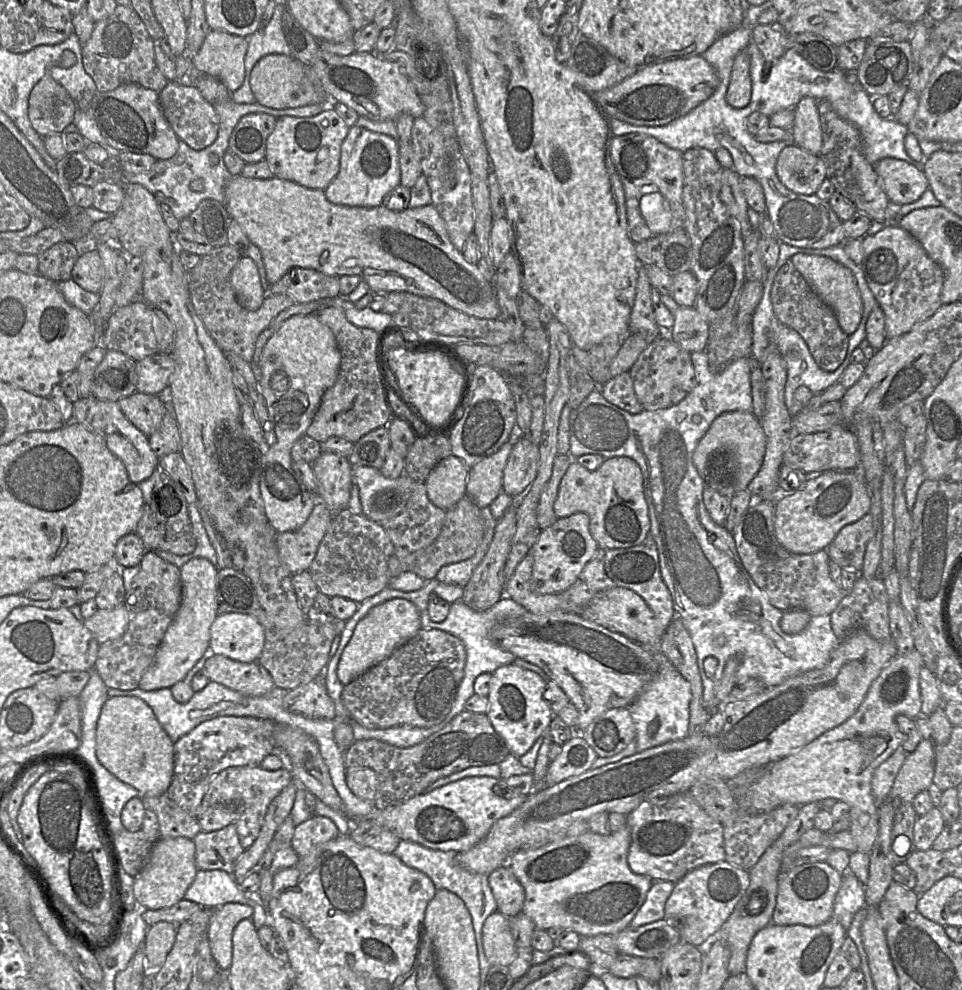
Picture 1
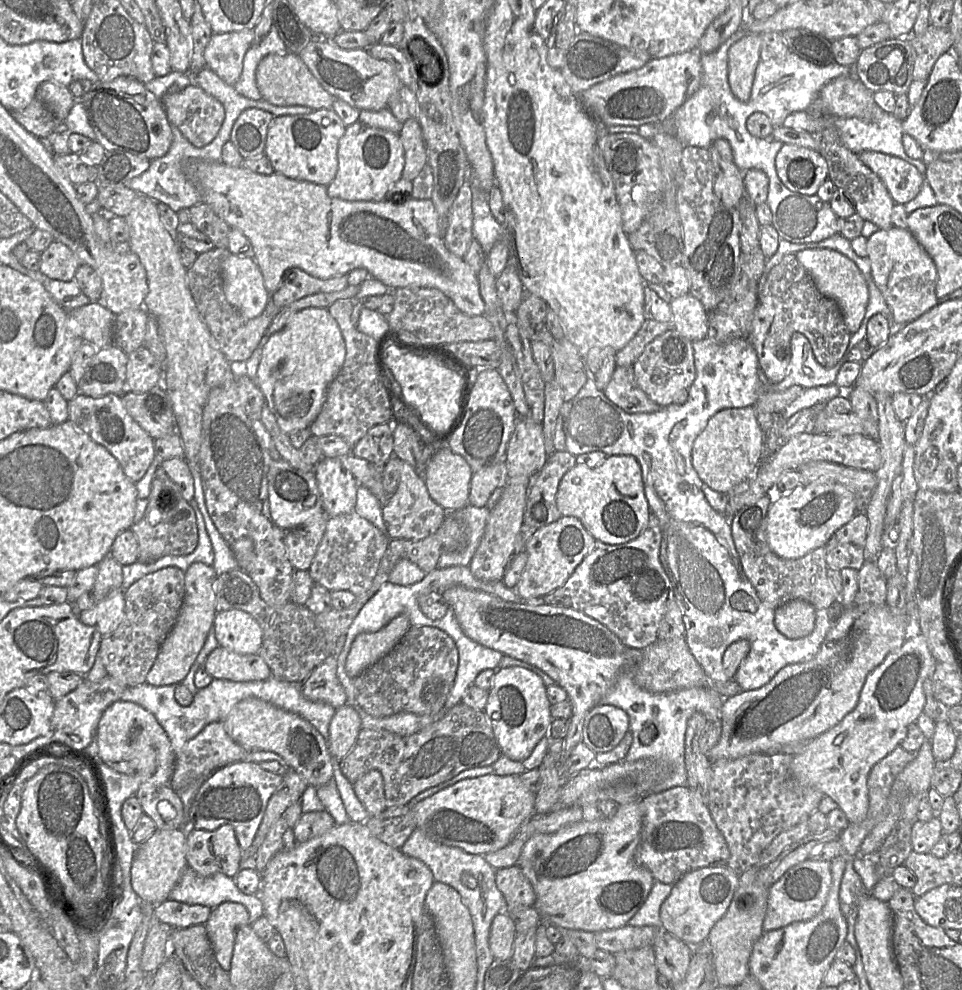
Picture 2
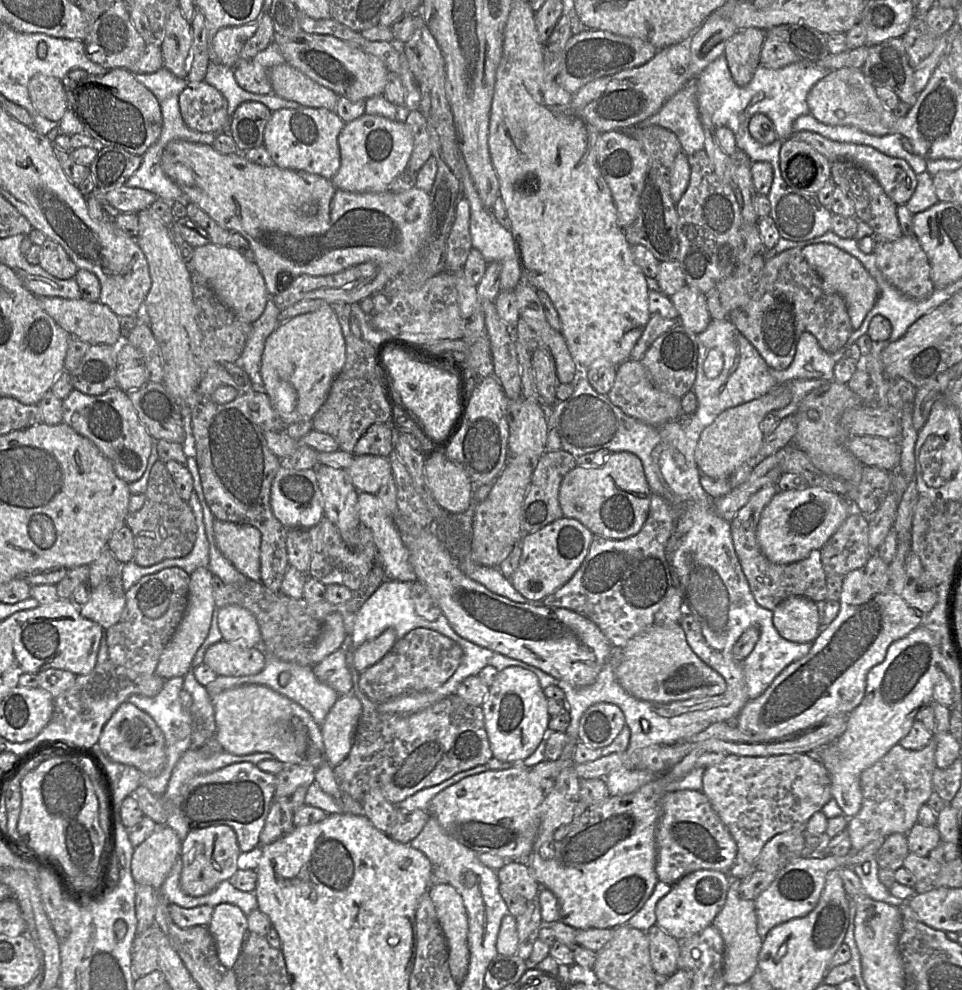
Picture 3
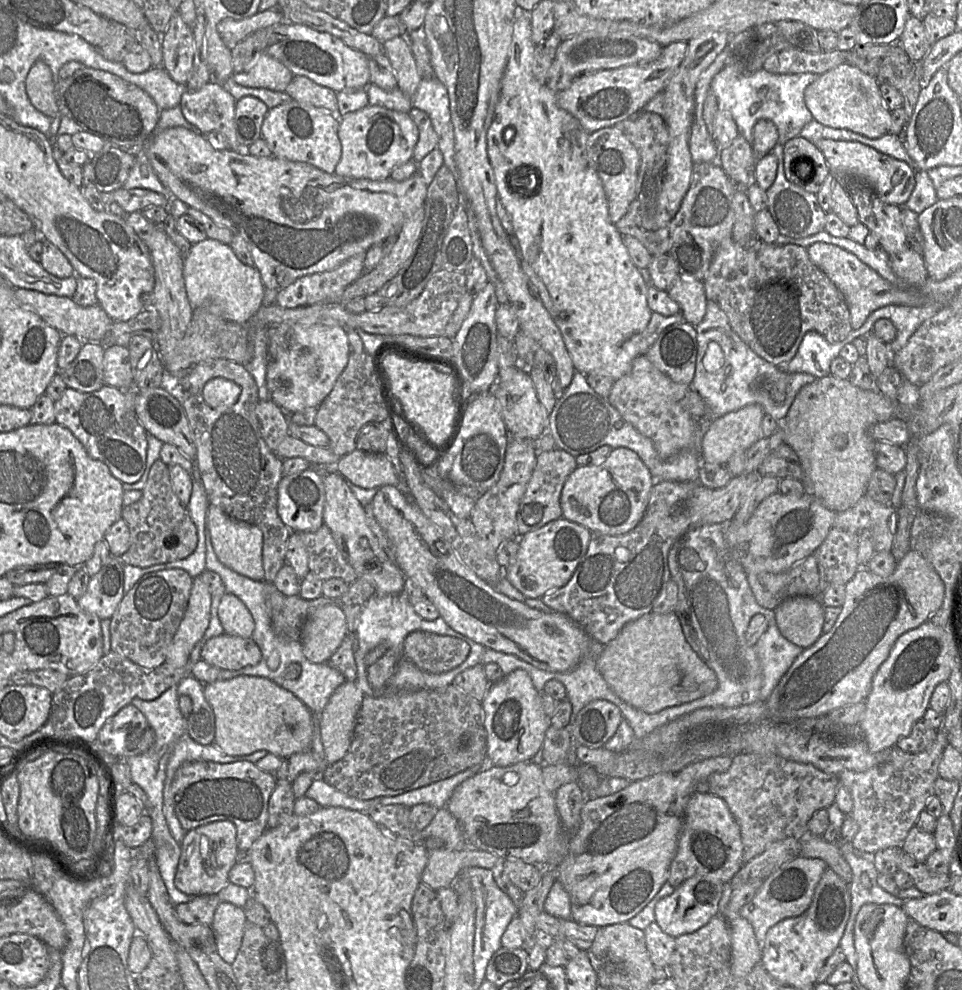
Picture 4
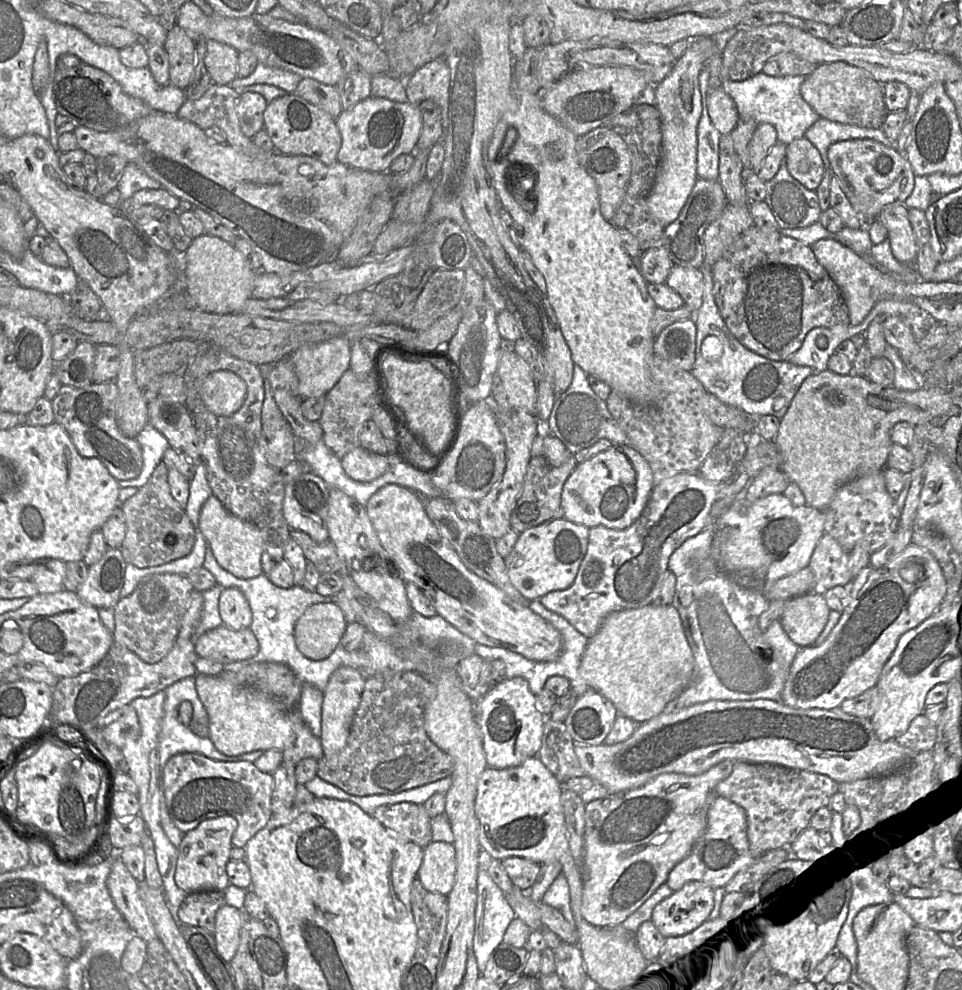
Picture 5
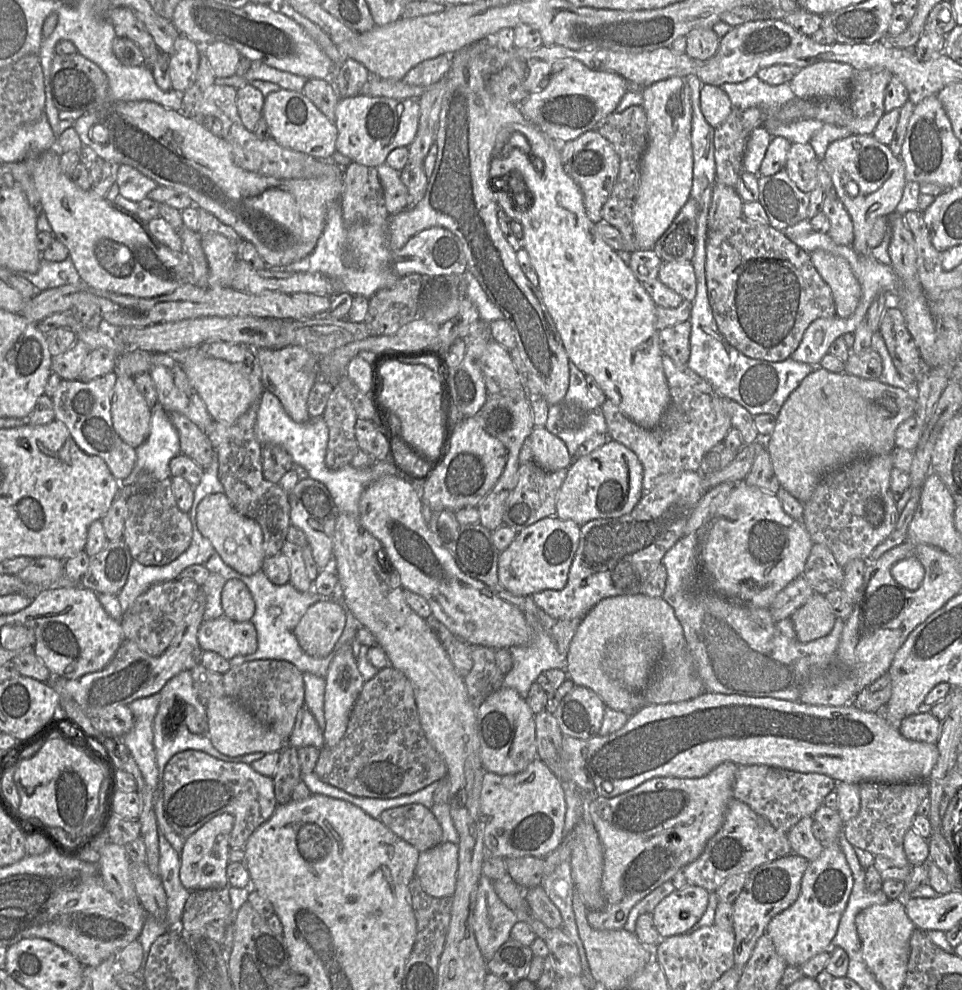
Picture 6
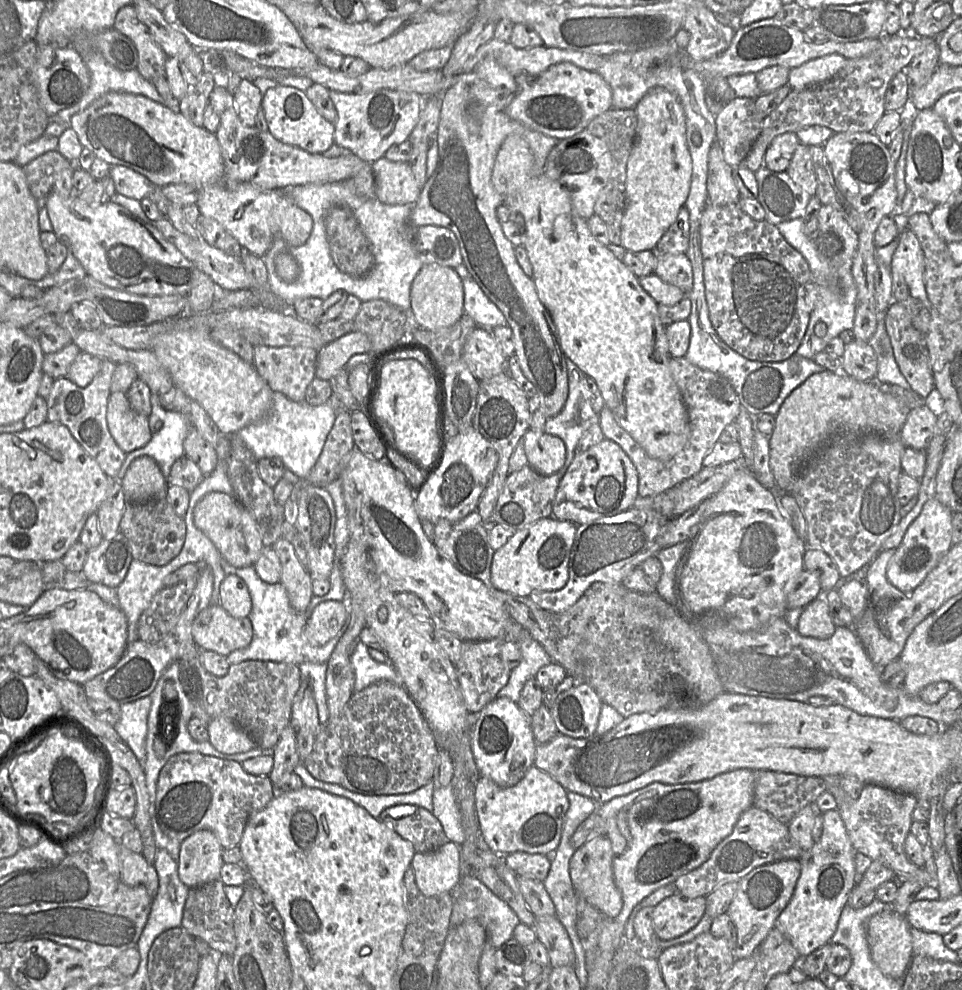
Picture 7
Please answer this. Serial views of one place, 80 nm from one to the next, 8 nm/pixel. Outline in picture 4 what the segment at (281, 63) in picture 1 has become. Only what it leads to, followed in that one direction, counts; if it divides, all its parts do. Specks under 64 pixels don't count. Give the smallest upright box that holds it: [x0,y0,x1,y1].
[285,76,337,115]

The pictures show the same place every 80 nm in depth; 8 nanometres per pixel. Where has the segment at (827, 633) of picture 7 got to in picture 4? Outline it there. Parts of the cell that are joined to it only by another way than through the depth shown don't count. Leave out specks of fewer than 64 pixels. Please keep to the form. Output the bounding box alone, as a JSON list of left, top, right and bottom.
[775,596,824,649]

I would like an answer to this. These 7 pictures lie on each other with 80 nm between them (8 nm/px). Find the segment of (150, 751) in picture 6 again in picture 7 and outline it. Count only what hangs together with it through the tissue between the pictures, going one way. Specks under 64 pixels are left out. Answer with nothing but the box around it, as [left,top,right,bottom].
[113,696,150,767]

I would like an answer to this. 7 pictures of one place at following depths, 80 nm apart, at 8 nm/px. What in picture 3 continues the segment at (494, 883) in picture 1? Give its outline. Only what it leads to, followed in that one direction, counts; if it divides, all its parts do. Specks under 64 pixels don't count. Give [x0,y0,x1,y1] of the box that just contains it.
[497,861,541,901]

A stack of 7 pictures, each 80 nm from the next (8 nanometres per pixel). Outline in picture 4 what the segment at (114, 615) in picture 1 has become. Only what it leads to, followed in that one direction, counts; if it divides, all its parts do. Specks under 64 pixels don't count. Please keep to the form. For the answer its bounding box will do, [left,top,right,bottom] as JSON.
[77,557,125,619]

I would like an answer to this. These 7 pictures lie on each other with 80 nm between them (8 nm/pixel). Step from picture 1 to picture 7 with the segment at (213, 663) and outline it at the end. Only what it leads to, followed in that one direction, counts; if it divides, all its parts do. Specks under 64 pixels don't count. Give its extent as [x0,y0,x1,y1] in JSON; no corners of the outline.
[191,604,253,656]

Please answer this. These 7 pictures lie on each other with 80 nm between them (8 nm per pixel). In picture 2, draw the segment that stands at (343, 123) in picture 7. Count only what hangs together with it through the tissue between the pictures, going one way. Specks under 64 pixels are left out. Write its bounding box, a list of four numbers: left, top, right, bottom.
[326,121,404,201]

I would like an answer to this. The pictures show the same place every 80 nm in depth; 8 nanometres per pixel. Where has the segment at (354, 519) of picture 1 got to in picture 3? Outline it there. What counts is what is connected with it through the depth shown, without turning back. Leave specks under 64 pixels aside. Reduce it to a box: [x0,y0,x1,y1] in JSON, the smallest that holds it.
[307,518,378,591]

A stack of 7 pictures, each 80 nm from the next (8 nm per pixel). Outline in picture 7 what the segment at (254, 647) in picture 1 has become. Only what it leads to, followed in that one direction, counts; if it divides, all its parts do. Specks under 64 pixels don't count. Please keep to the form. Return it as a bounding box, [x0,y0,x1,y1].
[219,574,252,617]

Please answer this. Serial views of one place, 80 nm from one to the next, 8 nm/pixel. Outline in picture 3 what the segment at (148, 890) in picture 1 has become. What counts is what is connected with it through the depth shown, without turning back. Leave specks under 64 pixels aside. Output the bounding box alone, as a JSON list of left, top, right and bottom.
[131,826,182,892]

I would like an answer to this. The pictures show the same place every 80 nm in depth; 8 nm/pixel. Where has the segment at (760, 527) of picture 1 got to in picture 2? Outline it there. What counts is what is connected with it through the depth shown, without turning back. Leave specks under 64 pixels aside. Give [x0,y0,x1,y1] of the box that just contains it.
[729,495,837,609]

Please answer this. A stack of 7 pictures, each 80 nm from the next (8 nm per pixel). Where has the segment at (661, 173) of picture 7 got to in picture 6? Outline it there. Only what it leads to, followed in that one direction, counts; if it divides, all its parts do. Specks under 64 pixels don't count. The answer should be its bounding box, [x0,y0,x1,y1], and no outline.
[633,76,693,250]

